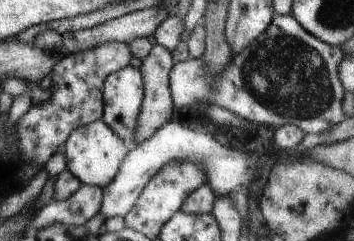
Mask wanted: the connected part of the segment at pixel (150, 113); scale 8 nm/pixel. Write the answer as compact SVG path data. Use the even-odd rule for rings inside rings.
M160 44L152 46L148 57L140 64L139 70L142 74L144 84L144 99L140 109L140 115L138 115L138 121L136 121L134 139L132 139L136 145L140 145L146 139L150 139L156 131L160 131L172 119L175 105L170 93L169 75L174 64L170 49Z

